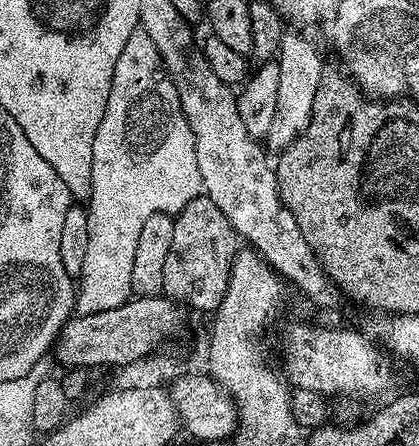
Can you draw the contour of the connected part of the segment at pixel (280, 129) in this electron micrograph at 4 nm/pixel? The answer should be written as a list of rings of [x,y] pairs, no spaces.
[[[287,32],[282,38],[275,63],[279,66],[278,103],[265,142],[270,149],[273,147],[284,150],[287,145],[300,139],[310,124],[311,108],[319,82],[324,76],[325,66],[318,46],[311,39],[293,32]]]

